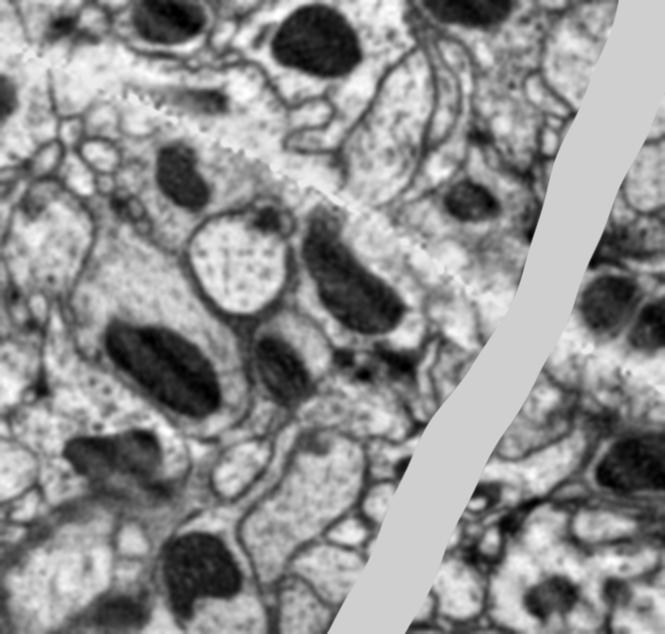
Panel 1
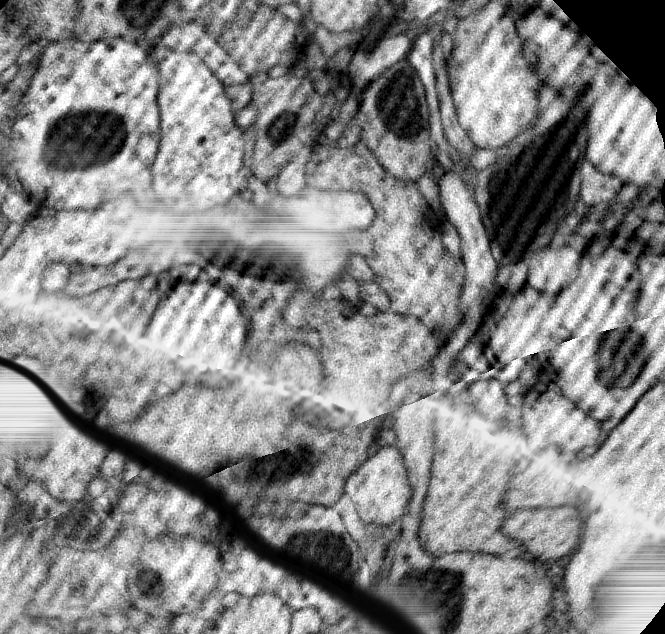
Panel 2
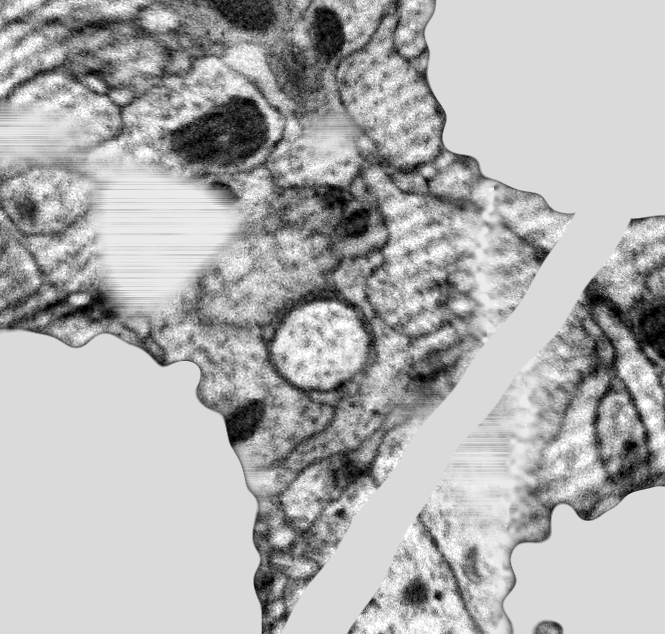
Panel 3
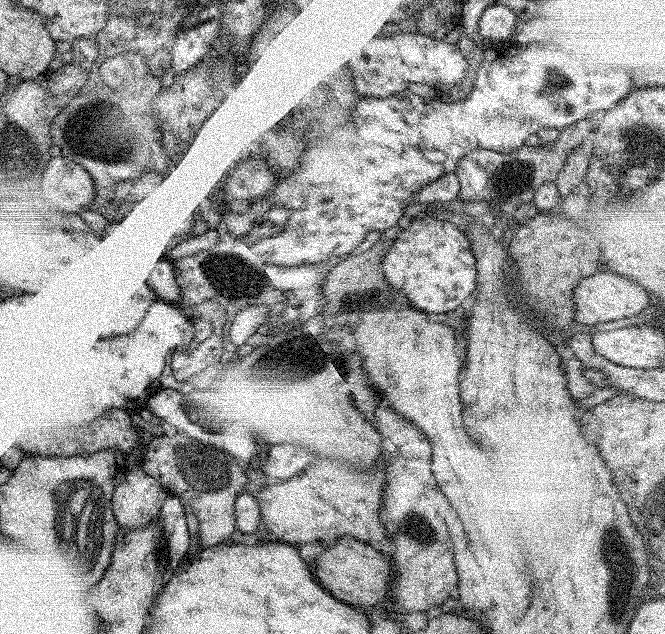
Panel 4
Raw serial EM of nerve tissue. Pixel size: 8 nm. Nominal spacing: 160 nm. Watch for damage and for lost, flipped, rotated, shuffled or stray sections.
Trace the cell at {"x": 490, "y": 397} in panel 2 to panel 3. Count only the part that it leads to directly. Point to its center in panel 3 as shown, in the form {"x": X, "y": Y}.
{"x": 455, "y": 182}

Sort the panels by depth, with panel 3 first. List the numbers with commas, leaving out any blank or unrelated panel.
3, 2, 1, 4

